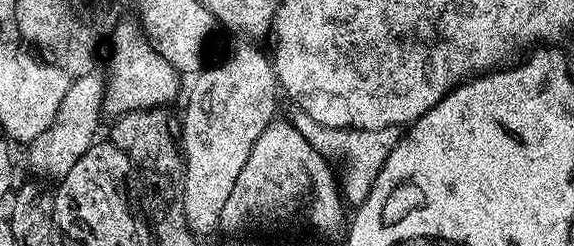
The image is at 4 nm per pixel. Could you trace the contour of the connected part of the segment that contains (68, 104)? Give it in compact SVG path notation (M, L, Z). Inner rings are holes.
M95 70L75 76L68 86L68 94L64 94L64 102L60 102L60 110L56 110L56 118L40 138L28 145L30 152L30 168L35 177L51 176L54 182L61 181L63 176L80 162L83 154L96 143L94 136L98 132L98 112L103 111L102 99L106 97L106 81L101 71Z

